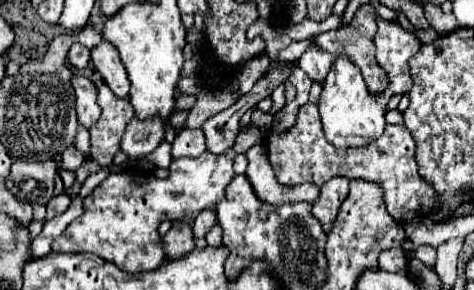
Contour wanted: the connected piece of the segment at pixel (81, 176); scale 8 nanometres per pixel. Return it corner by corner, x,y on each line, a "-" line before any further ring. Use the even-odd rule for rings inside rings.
86,160
82,164
82,166
75,172
76,175
76,181
74,185
66,191
72,199
76,197
76,195
79,194
80,188
84,181
93,173
98,172
101,170
101,166
99,166
97,163
94,163
92,160

